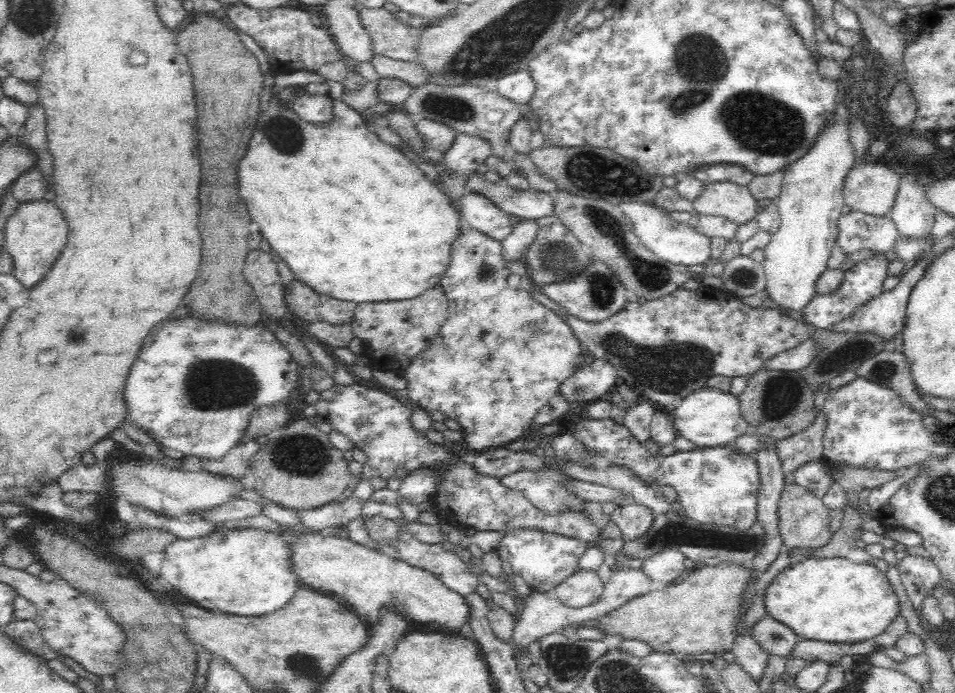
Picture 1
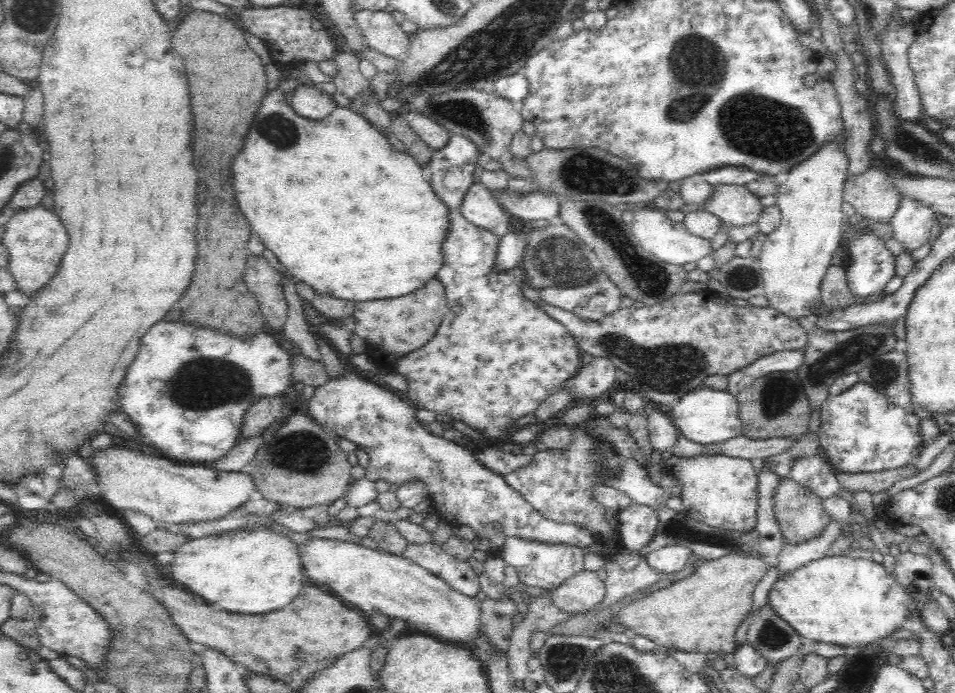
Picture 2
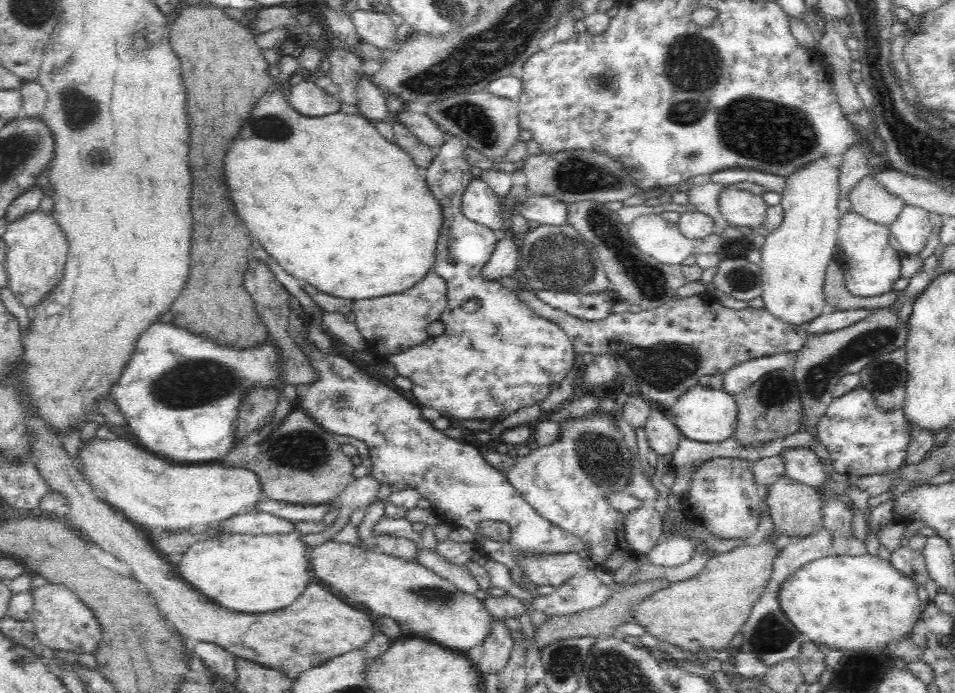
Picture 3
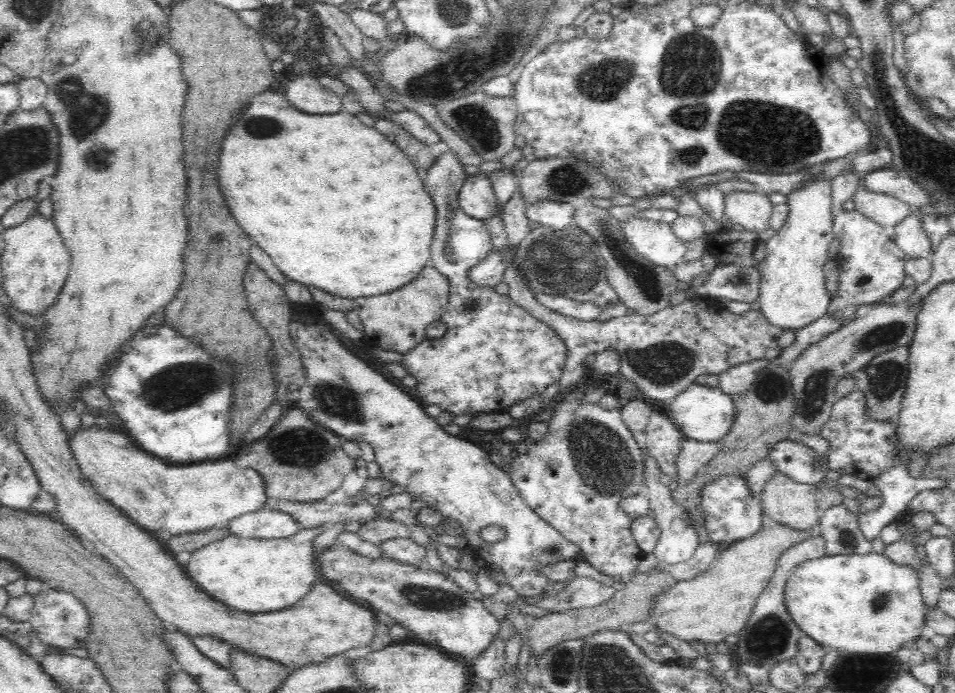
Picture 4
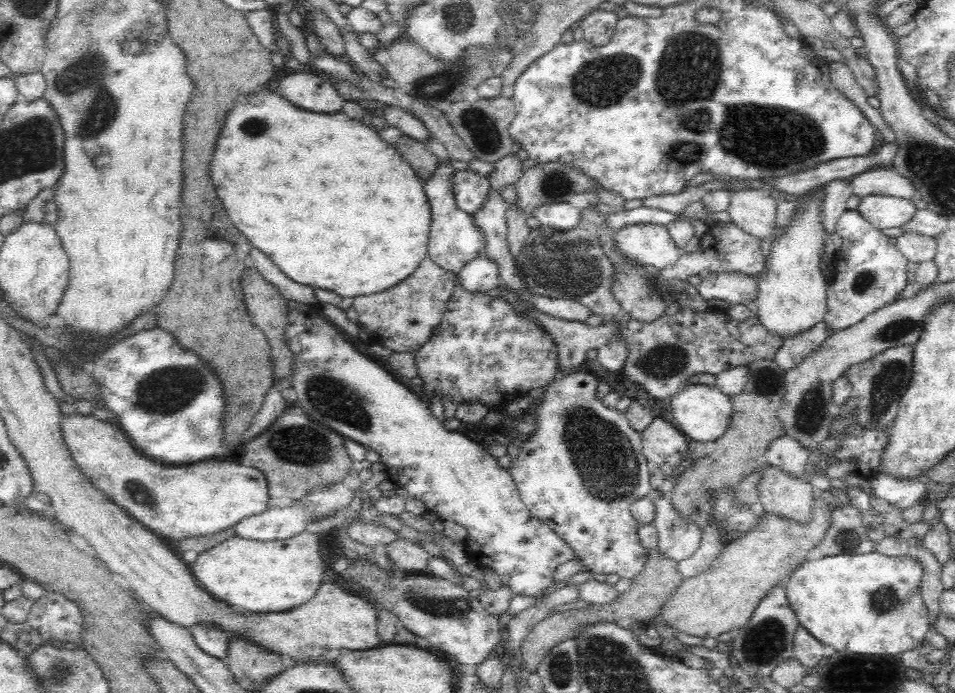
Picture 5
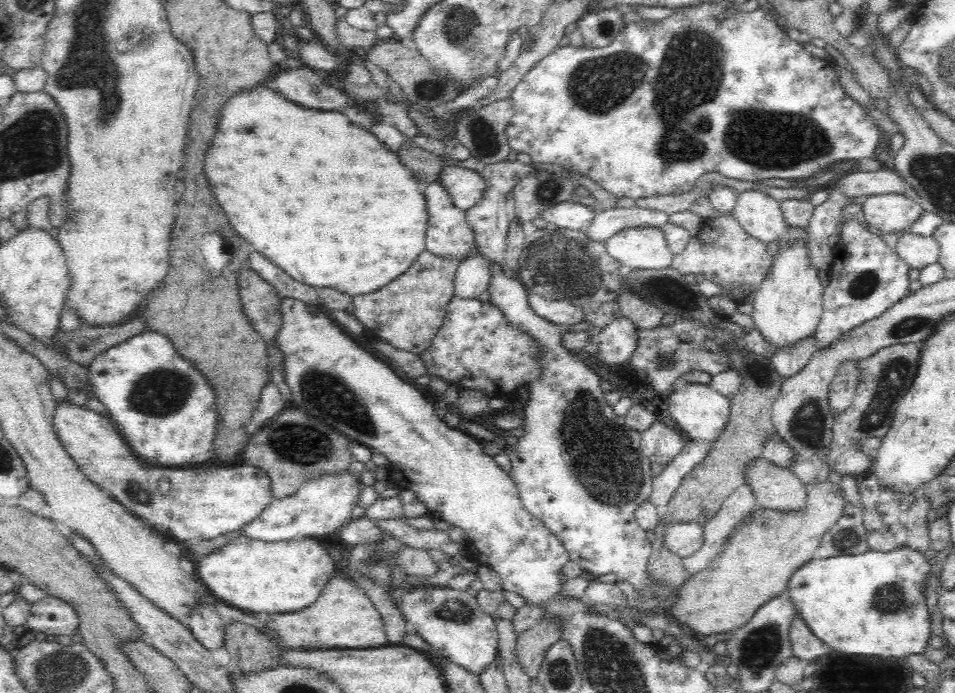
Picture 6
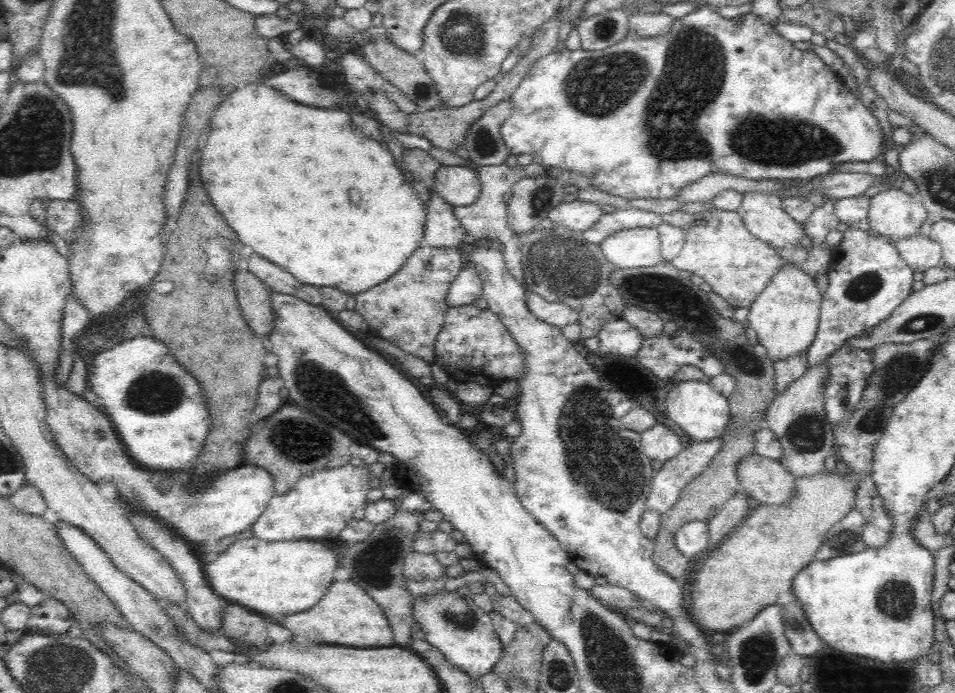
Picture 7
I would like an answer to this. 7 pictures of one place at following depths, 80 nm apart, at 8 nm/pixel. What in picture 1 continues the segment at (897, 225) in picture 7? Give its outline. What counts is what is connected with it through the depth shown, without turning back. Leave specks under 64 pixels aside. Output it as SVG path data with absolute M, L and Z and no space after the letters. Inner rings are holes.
M854 165L843 186L846 206L875 217L883 217L893 209L900 176L884 165Z

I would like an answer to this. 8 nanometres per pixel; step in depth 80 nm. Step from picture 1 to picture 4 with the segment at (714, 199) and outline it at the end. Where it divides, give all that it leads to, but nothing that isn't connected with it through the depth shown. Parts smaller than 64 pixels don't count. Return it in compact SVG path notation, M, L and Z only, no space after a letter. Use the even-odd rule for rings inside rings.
M736 191L725 196L725 216L734 224L738 224L744 231L759 234L765 230L771 230L770 217L773 213L774 204L768 194L758 191Z

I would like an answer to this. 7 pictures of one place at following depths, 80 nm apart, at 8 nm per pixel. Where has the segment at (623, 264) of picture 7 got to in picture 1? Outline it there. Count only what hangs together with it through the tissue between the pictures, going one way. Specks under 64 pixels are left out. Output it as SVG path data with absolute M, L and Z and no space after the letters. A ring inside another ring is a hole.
M623 202L618 205L627 216L638 240L660 260L688 267L694 266L694 264L702 265L711 257L711 238L695 231L689 223L679 223L670 217L667 211L655 207L653 204Z

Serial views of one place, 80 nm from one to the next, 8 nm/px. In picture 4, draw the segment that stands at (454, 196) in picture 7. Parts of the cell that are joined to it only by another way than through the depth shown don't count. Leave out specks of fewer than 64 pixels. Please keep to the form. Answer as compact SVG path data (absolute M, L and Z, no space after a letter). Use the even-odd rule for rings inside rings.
M480 173L464 177L458 192L458 204L468 216L482 221L497 203L490 178Z

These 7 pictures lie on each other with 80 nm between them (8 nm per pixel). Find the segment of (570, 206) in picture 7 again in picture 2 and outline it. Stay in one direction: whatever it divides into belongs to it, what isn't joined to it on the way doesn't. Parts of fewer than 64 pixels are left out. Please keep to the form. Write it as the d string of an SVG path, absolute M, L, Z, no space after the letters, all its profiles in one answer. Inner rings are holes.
M493 191L497 201L513 219L528 225L532 220L545 220L548 223L561 222L560 205L562 198L550 192L532 192L516 195L503 191Z

